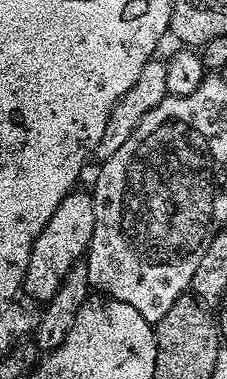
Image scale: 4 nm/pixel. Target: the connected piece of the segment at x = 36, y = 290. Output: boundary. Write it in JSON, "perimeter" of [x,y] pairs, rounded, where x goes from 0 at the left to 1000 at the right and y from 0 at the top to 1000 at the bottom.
{"perimeter":[[[330,499],[291,515],[282,530],[247,541],[247,557],[211,573],[211,588],[141,646],[132,694],[115,702],[115,734],[97,741],[93,765],[203,805],[251,773],[286,728],[330,712],[326,691],[339,683],[348,691],[396,654],[419,583],[414,517],[392,501]]]}

